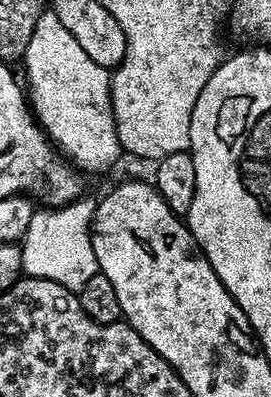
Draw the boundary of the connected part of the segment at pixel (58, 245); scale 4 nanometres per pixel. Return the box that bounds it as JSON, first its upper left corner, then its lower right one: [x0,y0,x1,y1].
[20,198,99,294]

